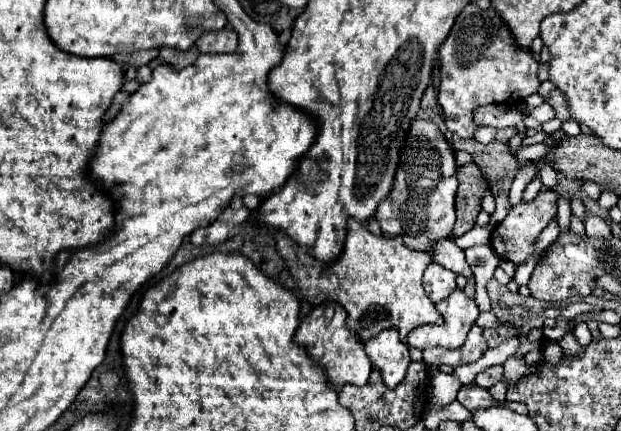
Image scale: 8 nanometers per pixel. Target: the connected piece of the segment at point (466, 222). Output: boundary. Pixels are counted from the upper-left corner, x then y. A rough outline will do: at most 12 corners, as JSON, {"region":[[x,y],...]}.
{"region":[[474,162],[459,167],[455,199],[461,237],[481,211],[485,173]]}

